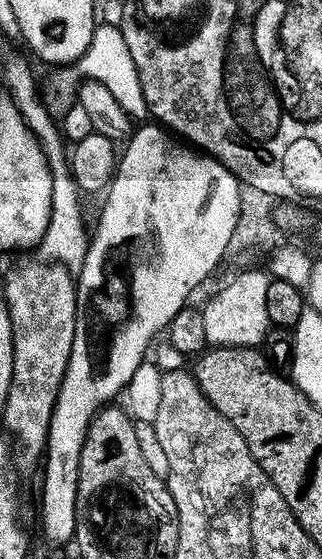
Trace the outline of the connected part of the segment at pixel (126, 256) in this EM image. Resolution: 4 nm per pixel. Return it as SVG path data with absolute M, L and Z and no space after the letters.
M138 125L132 131L128 141L124 143L125 154L123 150L113 175L113 181L109 183L107 193L104 195L104 198L106 197L105 207L101 210L101 219L97 222L97 231L94 234L92 231L91 237L88 239L85 248L85 259L75 278L75 289L77 292L75 340L71 344L69 363L65 369L61 387L53 405L53 412L49 421L49 431L47 432L47 440L45 441L43 451L45 475L41 478L41 530L45 533L45 538L49 542L65 542L73 538L75 524L77 523L75 504L77 503L77 489L79 488L79 456L83 452L83 440L85 439L85 433L91 424L91 420L97 415L98 410L110 405L116 399L113 398L116 394L118 397L124 391L125 385L131 380L131 376L135 376L135 368L139 368L139 364L146 361L147 355L150 353L151 347L158 337L156 334L160 330L162 333L168 327L169 321L192 299L189 297L192 296L193 289L220 264L221 257L226 257L231 234L235 229L236 220L239 218L239 188L241 183L237 181L235 175L222 162L217 161L216 158L210 158L208 154L198 152L196 149L182 144L176 137L166 133L160 125L152 125L141 127Z

